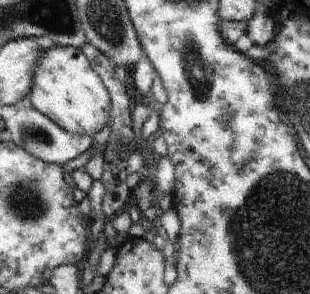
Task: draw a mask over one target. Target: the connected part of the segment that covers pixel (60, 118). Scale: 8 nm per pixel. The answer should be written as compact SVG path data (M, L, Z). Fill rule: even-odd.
M48 44L40 57L37 58L32 72L32 85L28 94L29 100L31 100L33 107L47 118L50 118L57 126L64 128L71 134L93 136L110 119L112 100L109 91L80 48Z

